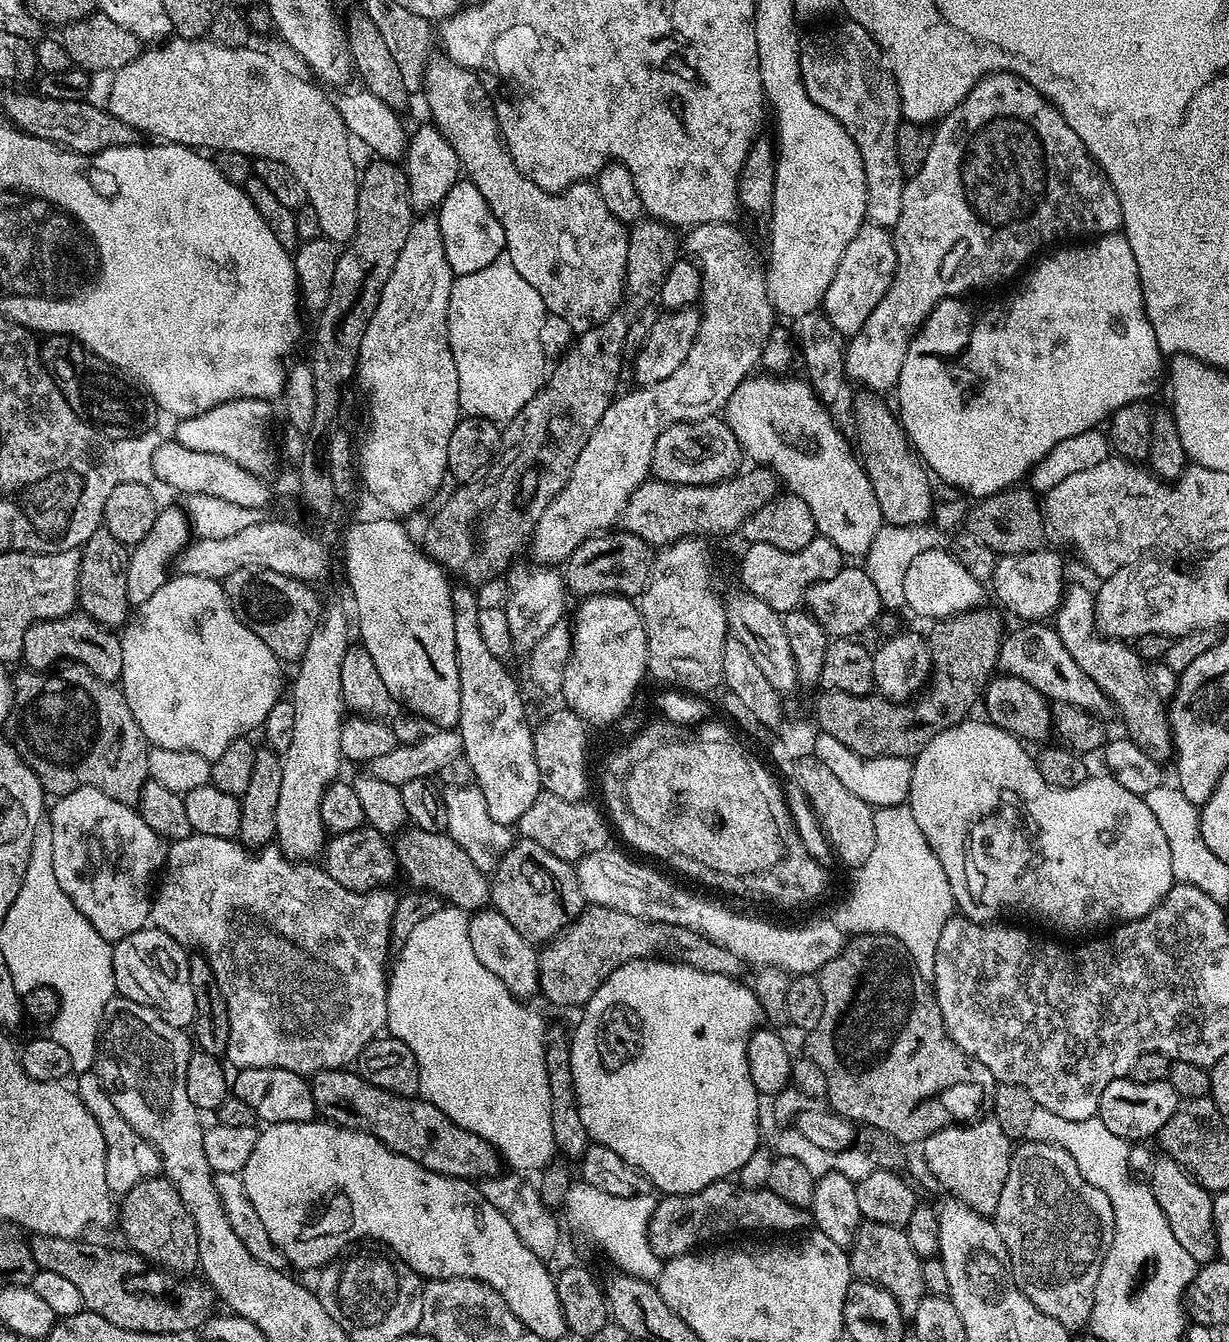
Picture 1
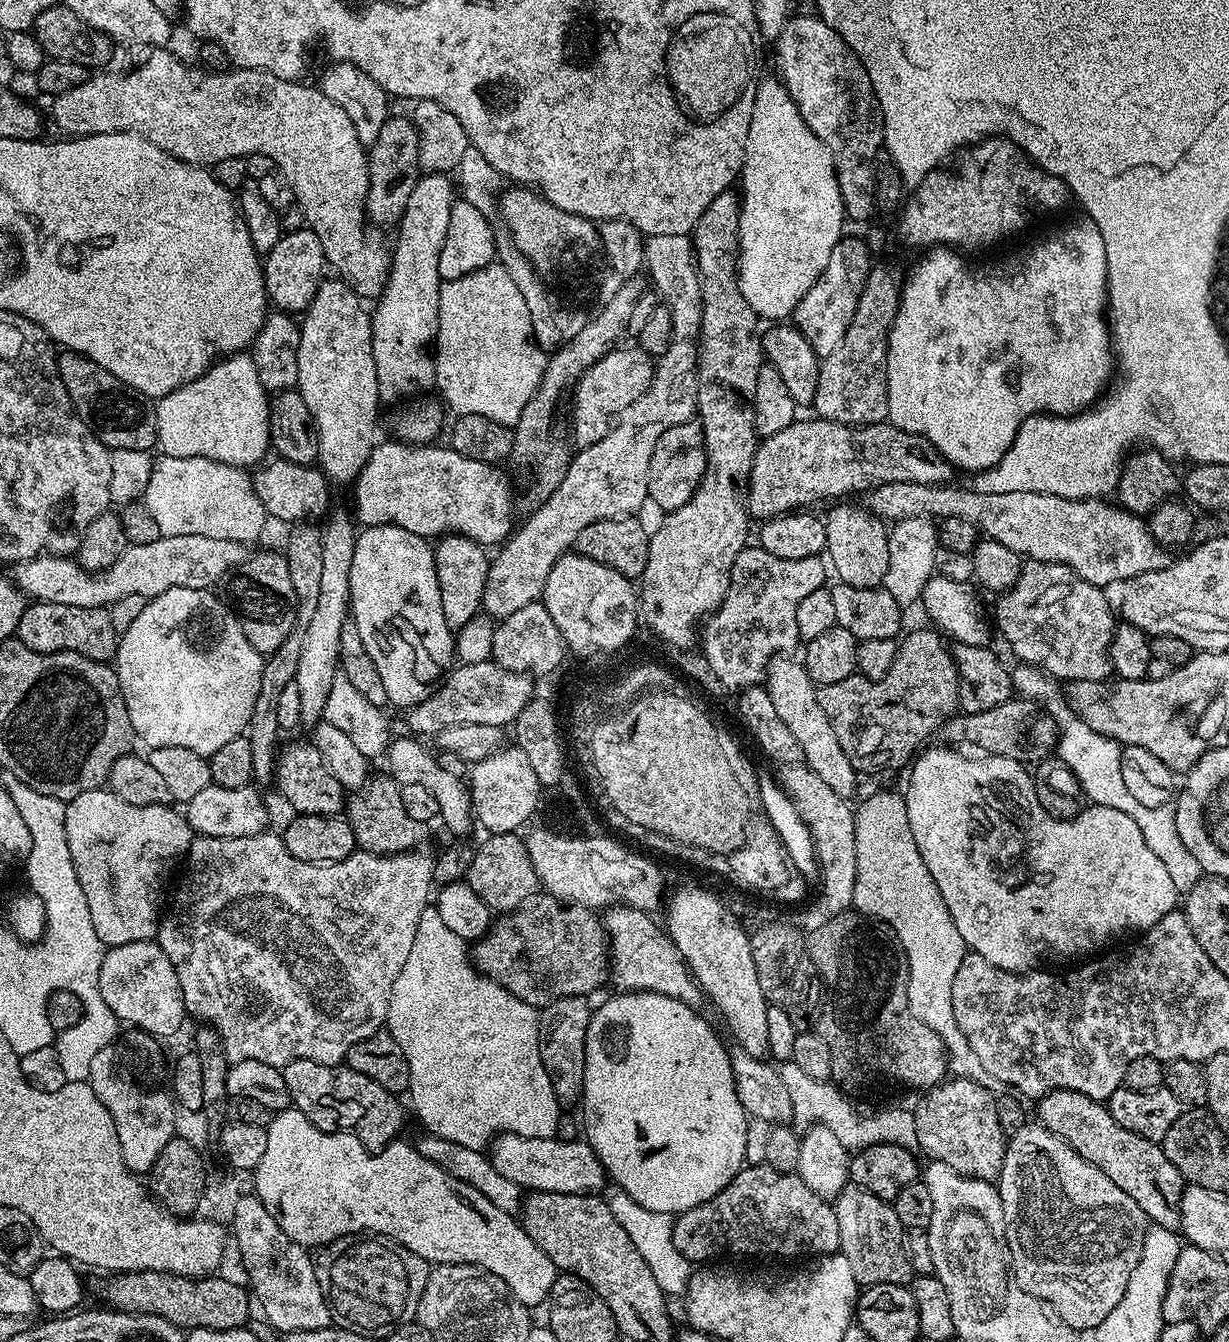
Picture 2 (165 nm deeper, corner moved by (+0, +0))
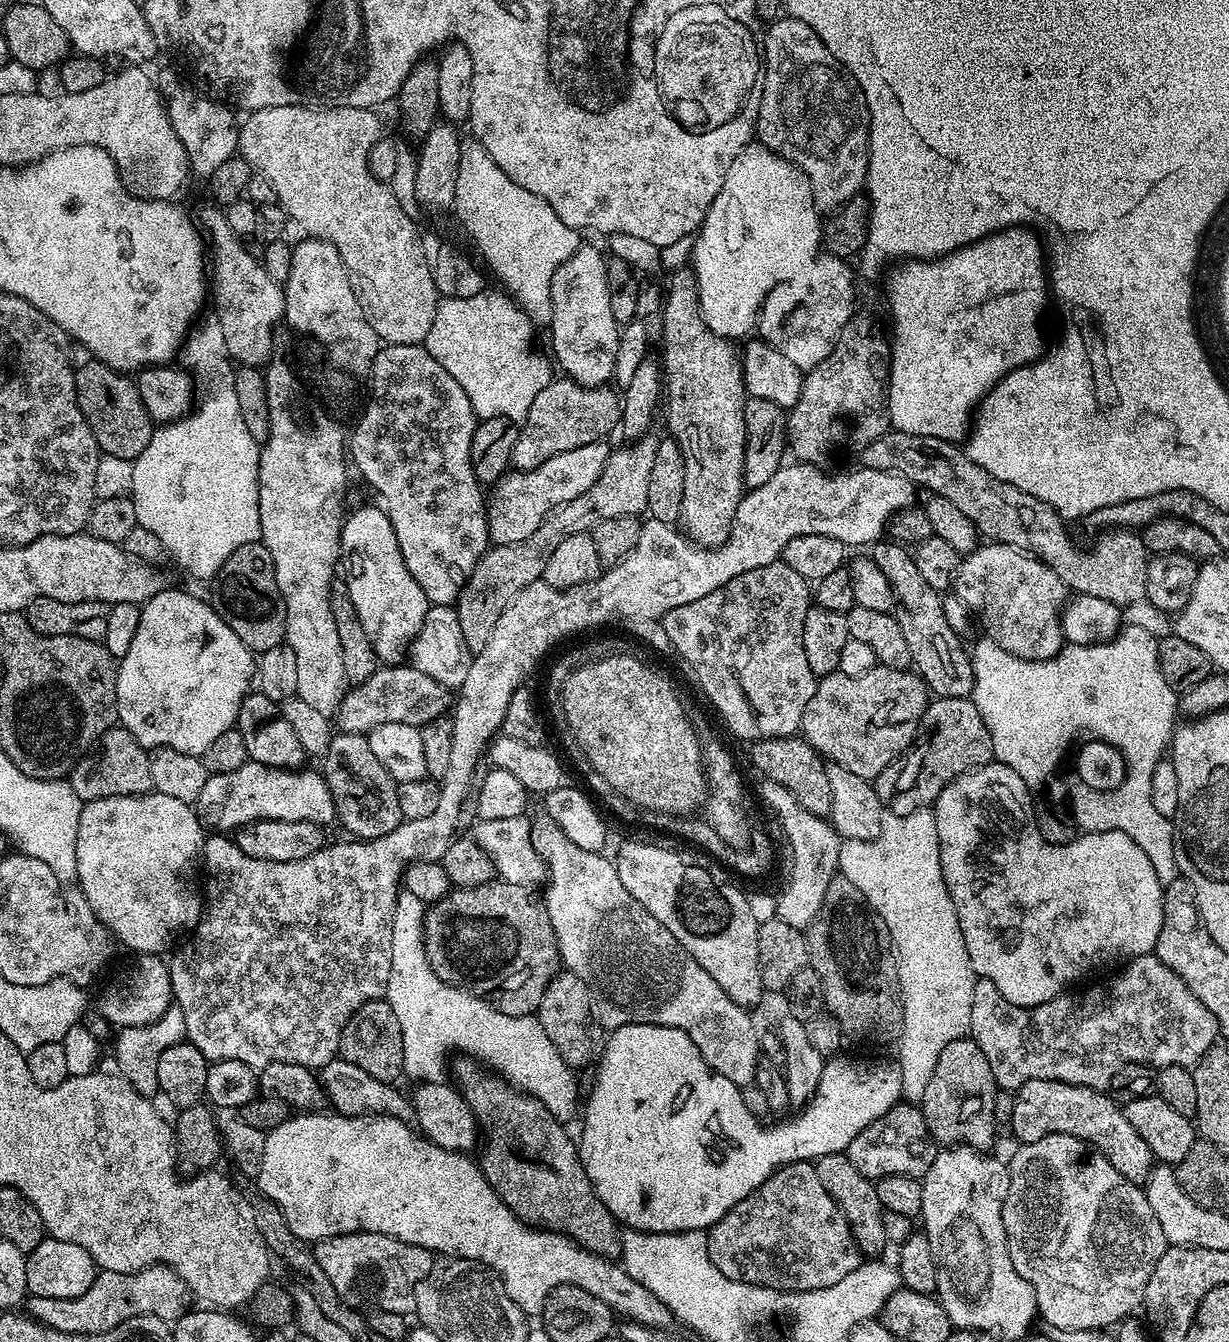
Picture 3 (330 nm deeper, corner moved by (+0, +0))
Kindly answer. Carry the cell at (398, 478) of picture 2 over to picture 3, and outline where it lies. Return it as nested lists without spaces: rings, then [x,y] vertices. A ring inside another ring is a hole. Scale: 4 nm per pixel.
[[[590,442],[590,446],[578,446],[578,450],[554,454],[554,458],[528,472],[512,470],[501,476],[491,489],[492,496],[490,492],[486,500],[491,543],[513,544],[530,538],[552,511],[578,498],[578,494],[586,494],[586,490],[598,480],[598,474],[602,474],[602,466],[610,451],[606,445],[604,442]]]

